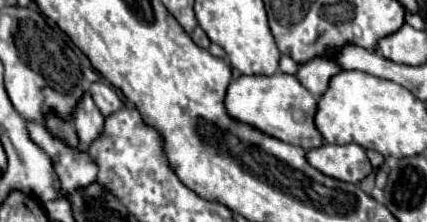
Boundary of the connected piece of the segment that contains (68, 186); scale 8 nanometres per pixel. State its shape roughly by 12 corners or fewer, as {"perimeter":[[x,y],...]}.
{"perimeter":[[40,122],[30,140],[50,156],[62,196],[86,188],[98,168],[86,152],[62,144]]}

